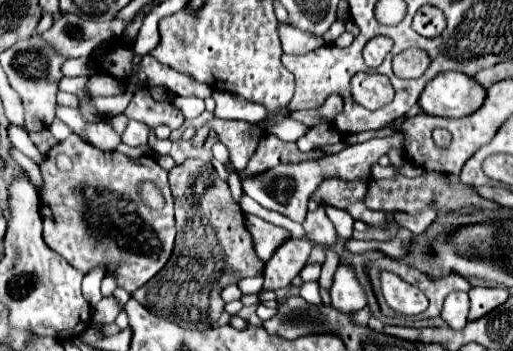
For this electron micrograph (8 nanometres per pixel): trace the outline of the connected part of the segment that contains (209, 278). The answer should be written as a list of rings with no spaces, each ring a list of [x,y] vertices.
[[[190,158],[174,166],[168,178],[170,178],[170,190],[172,190],[174,212],[176,212],[176,230],[178,230],[176,244],[174,244],[170,260],[160,270],[160,274],[156,274],[142,290],[136,290],[134,298],[150,312],[158,316],[166,316],[166,320],[172,320],[174,324],[182,328],[202,330],[202,314],[224,312],[224,302],[220,298],[220,292],[228,284],[236,284],[238,280],[246,276],[262,276],[264,262],[258,258],[258,254],[254,254],[254,240],[250,238],[250,232],[246,230],[244,212],[234,202],[230,188],[218,176],[212,164],[202,162],[198,158]]]

